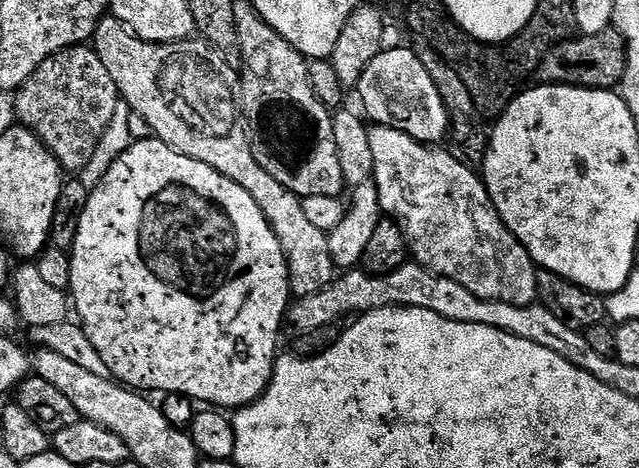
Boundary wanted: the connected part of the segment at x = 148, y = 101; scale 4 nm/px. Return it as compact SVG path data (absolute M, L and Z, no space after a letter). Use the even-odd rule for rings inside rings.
M104 16L97 24L93 48L97 56L101 56L101 64L105 64L109 76L113 76L113 84L117 84L120 99L130 106L131 112L141 116L153 128L154 137L193 160L201 160L201 164L209 164L209 168L221 172L221 176L233 180L233 184L241 184L241 188L245 188L245 192L257 200L257 208L261 208L265 220L269 220L277 240L281 240L281 252L285 252L291 277L291 293L296 299L316 294L335 281L337 268L329 256L328 233L308 221L301 198L289 192L289 188L277 184L277 180L273 180L273 176L269 176L269 172L257 164L246 129L241 125L240 71L230 66L217 48L195 36L183 38L179 42L146 42L110 16Z

